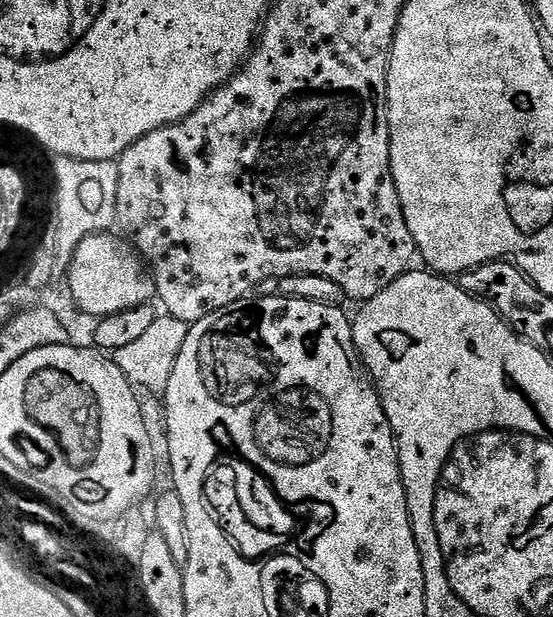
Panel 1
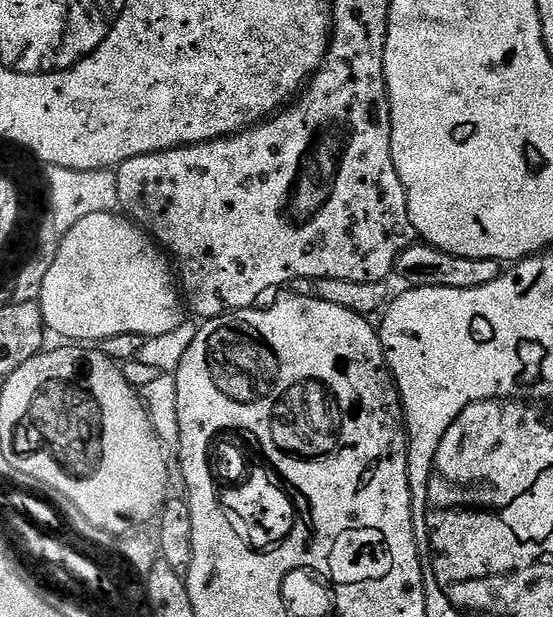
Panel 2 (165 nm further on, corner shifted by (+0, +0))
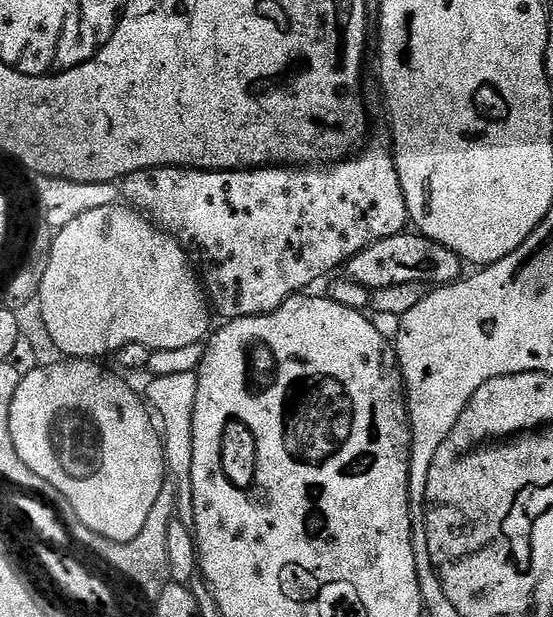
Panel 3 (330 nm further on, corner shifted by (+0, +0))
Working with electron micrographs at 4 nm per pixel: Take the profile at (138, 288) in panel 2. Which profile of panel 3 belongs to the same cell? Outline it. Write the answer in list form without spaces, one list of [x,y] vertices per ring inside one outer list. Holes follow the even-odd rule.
[[[120,202],[110,206],[102,206],[98,210],[89,210],[87,214],[82,214],[82,218],[74,218],[74,222],[70,222],[70,226],[59,229],[55,233],[53,248],[50,250],[49,266],[46,267],[45,277],[42,278],[39,298],[46,330],[57,344],[58,350],[68,358],[111,357],[122,346],[130,346],[131,344],[141,344],[152,349],[153,352],[179,350],[182,346],[194,346],[201,343],[210,332],[210,327],[208,328],[210,301],[188,253],[184,251],[183,246],[173,236],[160,231],[147,216],[141,216],[135,208],[127,207]]]

